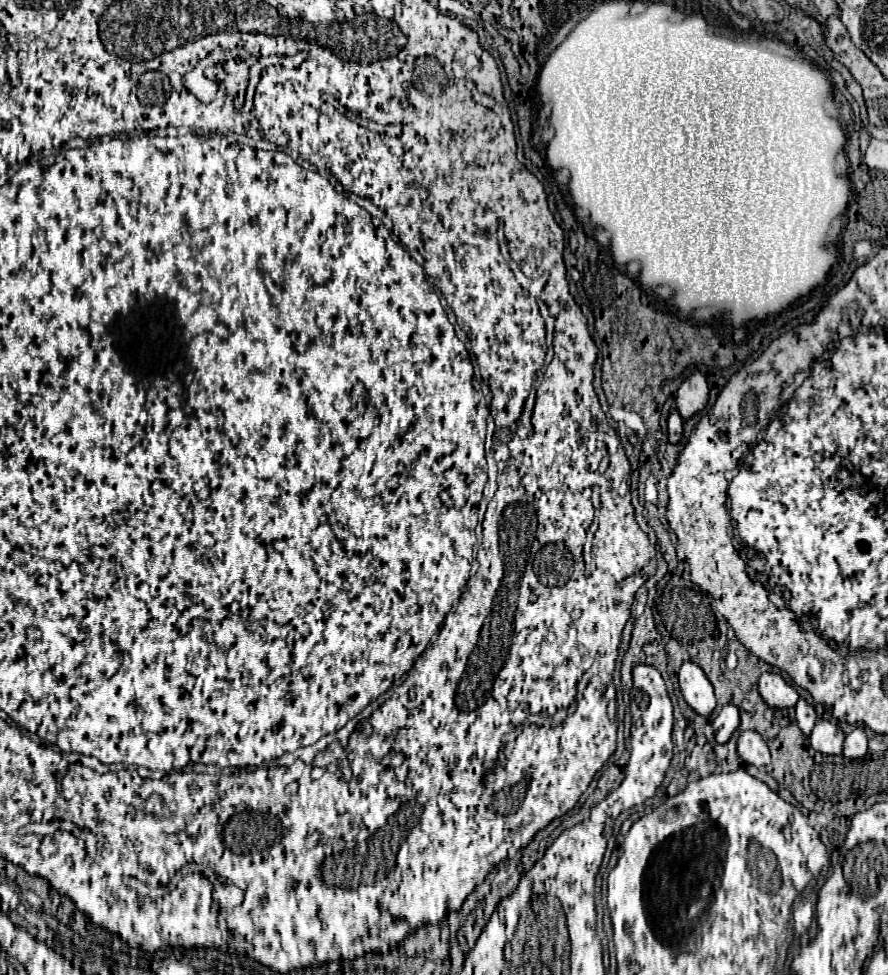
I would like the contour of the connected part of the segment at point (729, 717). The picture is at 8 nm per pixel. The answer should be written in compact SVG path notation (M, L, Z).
M724 705L724 707L720 709L720 713L716 715L714 723L712 723L716 741L718 741L718 743L726 743L738 725L740 725L738 707L734 707L734 705Z

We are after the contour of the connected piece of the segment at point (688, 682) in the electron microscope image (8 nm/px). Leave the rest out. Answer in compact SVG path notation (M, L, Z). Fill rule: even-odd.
M686 661L680 671L678 671L678 683L680 683L680 691L686 699L686 703L698 713L708 717L714 707L716 707L716 697L714 697L714 689L712 683L708 681L708 677L704 675L704 671L692 663Z

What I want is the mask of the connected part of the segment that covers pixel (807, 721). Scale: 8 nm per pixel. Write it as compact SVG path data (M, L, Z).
M800 699L796 703L796 721L798 721L798 727L802 729L802 733L808 737L816 723L816 713L814 713L814 707L810 707L804 699Z

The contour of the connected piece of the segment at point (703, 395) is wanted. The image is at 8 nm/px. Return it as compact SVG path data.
M694 371L678 387L678 393L676 393L676 409L678 409L678 413L684 419L688 419L694 413L698 413L700 409L704 409L706 401L708 401L708 383L706 383L706 377L700 371Z

